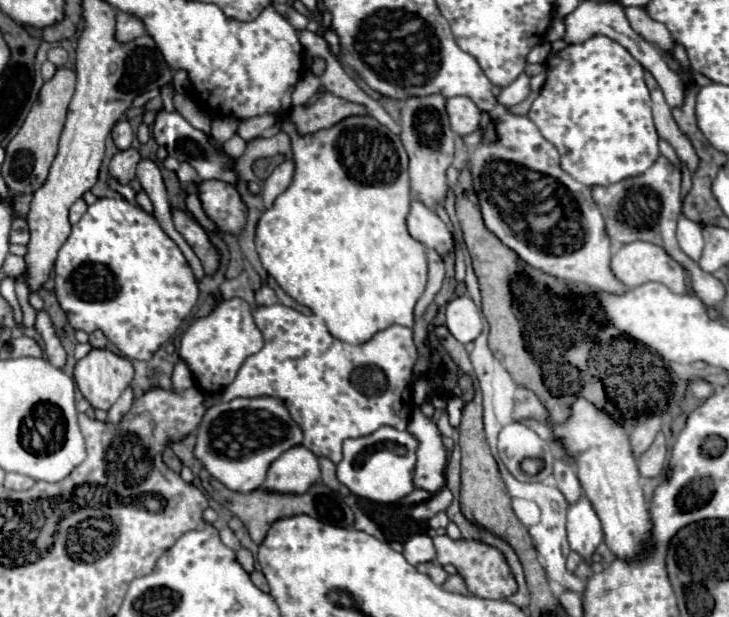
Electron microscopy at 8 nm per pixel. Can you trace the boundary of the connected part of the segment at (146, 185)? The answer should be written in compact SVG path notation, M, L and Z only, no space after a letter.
M140 160L138 168L136 168L136 178L140 180L142 188L146 190L148 198L154 204L154 218L158 220L162 230L178 244L178 248L186 256L186 260L188 260L188 264L190 264L190 268L192 268L192 272L196 276L196 282L202 282L204 270L202 270L202 264L200 264L198 256L194 254L194 250L186 244L186 240L174 228L172 216L170 216L170 202L168 202L168 196L166 196L166 188L164 188L164 182L162 182L160 168L152 160Z

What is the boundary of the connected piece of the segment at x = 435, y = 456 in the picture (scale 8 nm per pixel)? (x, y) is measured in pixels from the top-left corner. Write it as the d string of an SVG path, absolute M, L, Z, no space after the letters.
M416 408L412 422L408 424L408 432L412 432L420 440L420 448L416 452L418 462L414 468L414 486L436 494L444 488L444 468L448 460L448 452L442 446L442 434L432 418L426 418L420 408Z

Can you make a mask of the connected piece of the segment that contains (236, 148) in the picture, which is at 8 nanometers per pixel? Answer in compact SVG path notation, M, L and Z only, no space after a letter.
M234 134L228 142L224 142L224 150L228 152L228 156L238 158L238 156L242 156L242 152L246 150L246 142L244 142L238 134Z

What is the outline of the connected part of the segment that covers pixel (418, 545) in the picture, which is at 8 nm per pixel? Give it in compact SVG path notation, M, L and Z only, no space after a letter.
M416 534L412 536L406 544L404 544L404 550L402 550L404 558L410 562L410 564L420 564L420 562L430 562L436 558L436 550L434 550L434 544L430 540L430 536L426 534Z

